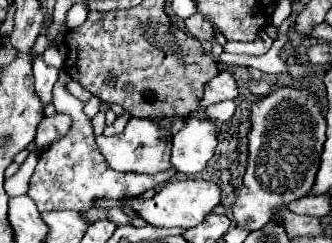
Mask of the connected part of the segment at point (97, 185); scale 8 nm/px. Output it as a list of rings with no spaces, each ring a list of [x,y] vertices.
[[[59,74],[59,82],[53,86],[53,104],[57,112],[65,112],[71,116],[73,124],[69,132],[53,142],[47,150],[39,154],[37,168],[31,176],[29,182],[29,192],[27,196],[37,204],[39,212],[49,212],[49,210],[77,210],[77,212],[87,212],[93,206],[93,200],[97,198],[111,198],[111,200],[121,200],[121,198],[131,198],[139,196],[145,190],[157,188],[165,184],[175,172],[167,170],[161,174],[117,174],[115,170],[109,168],[105,162],[99,146],[95,144],[93,136],[93,126],[91,120],[83,114],[83,104],[71,96],[65,90],[65,84],[69,82],[69,76]]]

